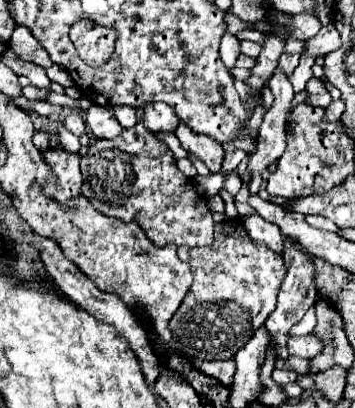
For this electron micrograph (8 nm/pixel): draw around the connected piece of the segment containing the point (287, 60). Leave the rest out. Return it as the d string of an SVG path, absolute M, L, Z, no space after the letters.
M283 53L279 59L278 66L283 70L285 75L289 77L293 73L295 67L297 67L298 64L299 55L290 55L287 53Z

